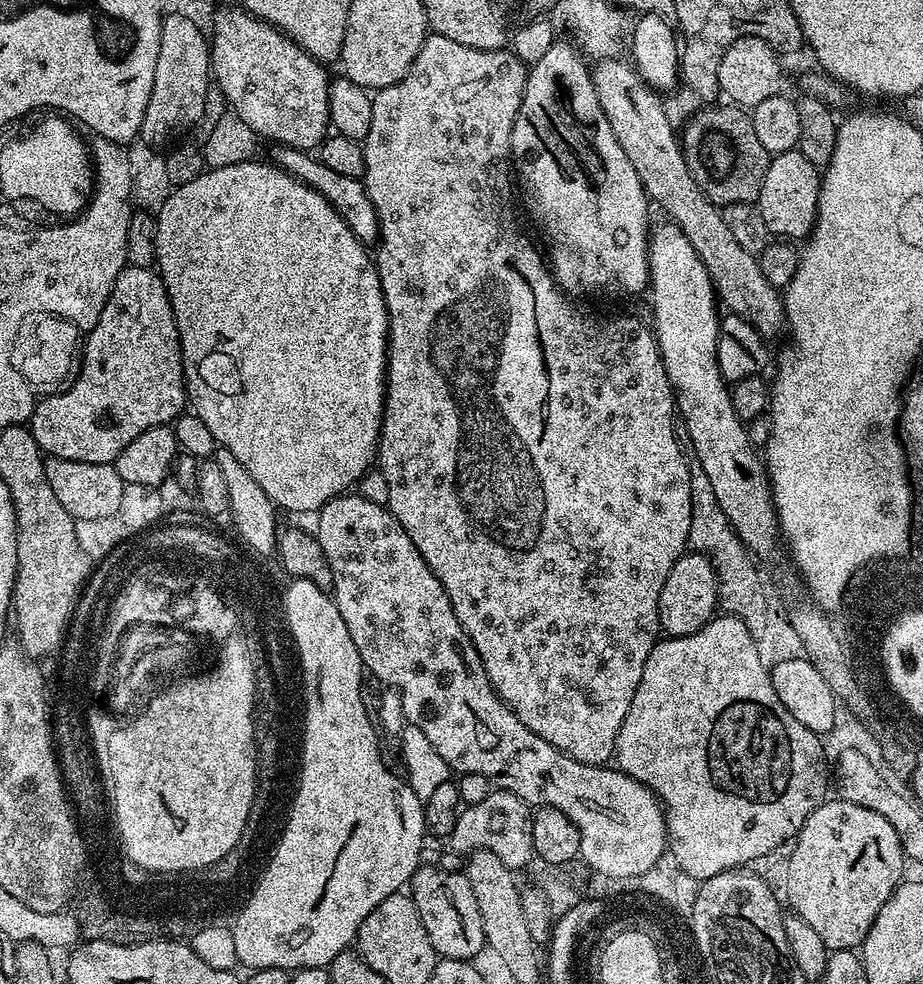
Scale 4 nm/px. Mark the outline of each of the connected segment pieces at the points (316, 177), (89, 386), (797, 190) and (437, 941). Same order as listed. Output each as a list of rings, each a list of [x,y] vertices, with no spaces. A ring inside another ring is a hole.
[[[283,146],[275,149],[276,157],[274,163],[276,167],[284,172],[289,172],[295,180],[301,180],[306,186],[318,190],[334,210],[350,226],[354,238],[362,242],[365,246],[375,246],[380,243],[380,223],[378,222],[378,210],[374,210],[374,202],[370,202],[370,194],[364,188],[364,181],[360,178],[346,178],[346,174],[338,174],[330,170],[311,151],[302,148],[286,148]]]
[[[125,266],[110,290],[110,298],[104,304],[98,322],[87,333],[86,339],[83,341],[82,359],[74,379],[63,390],[57,391],[56,395],[47,396],[45,400],[41,400],[39,404],[35,405],[30,419],[30,427],[34,442],[38,442],[40,451],[44,453],[45,457],[72,459],[74,462],[111,464],[118,458],[118,454],[122,454],[122,450],[126,450],[126,446],[130,446],[130,442],[134,442],[134,438],[138,438],[138,434],[142,434],[142,430],[150,430],[154,426],[162,426],[163,424],[171,425],[172,419],[183,408],[186,408],[186,385],[184,383],[184,359],[180,349],[180,331],[176,325],[174,310],[164,280],[159,271],[152,268]]]
[[[798,150],[777,152],[769,159],[758,207],[765,229],[769,233],[773,232],[773,237],[783,238],[788,242],[800,242],[811,236],[816,224],[821,179],[821,169],[815,168],[810,158],[806,158]]]
[[[421,866],[410,881],[410,895],[421,916],[422,926],[426,928],[430,942],[436,951],[437,957],[446,960],[471,961],[485,946],[482,930],[482,914],[478,914],[478,902],[474,902],[474,890],[470,890],[470,882],[463,871],[447,872],[439,866],[427,868]]]

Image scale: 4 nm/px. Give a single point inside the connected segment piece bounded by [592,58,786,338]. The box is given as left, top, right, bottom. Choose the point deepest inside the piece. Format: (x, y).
(638, 118)

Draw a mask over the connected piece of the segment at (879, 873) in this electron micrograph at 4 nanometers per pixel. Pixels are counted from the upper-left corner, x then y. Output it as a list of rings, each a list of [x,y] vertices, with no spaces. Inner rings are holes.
[[[828,798],[806,818],[791,848],[789,909],[822,937],[829,950],[859,949],[878,918],[878,910],[905,879],[906,857],[890,822],[864,806]]]

